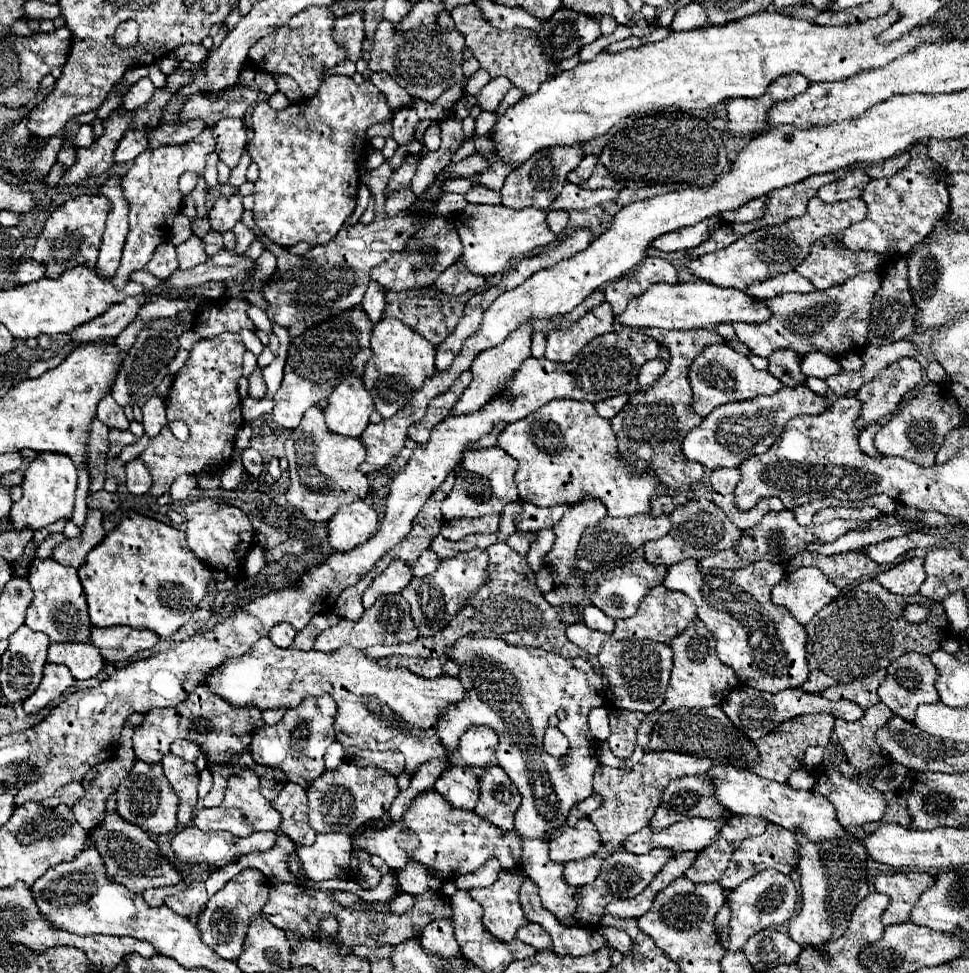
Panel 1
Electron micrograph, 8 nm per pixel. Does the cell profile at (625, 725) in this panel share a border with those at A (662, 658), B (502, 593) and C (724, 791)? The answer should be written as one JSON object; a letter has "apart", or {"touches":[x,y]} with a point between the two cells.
{"A":{"touches":[636,710]},"B":"apart","C":"apart"}

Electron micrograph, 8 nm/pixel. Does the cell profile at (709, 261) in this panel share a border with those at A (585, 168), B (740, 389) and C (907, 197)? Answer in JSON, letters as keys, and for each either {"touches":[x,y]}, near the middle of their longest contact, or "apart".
{"A":"apart","B":"apart","C":{"touches":[857,221]}}

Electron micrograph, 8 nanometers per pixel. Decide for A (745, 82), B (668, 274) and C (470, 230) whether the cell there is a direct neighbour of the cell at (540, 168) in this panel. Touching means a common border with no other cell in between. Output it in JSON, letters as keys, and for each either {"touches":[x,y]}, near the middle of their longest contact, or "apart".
{"A":{"touches":[547,147]},"B":"apart","C":{"touches":[523,207]}}

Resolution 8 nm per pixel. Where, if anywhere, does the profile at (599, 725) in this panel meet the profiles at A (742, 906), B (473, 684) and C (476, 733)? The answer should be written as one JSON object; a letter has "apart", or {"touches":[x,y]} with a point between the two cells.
{"A":"apart","B":{"touches":[596,706]},"C":"apart"}

